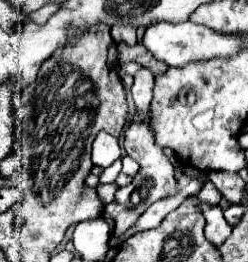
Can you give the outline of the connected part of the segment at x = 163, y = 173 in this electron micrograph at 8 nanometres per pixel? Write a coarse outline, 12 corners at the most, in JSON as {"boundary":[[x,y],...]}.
{"boundary":[[150,110],[124,130],[126,154],[140,164],[104,208],[114,236],[150,204],[178,192],[174,166],[154,140]]}

